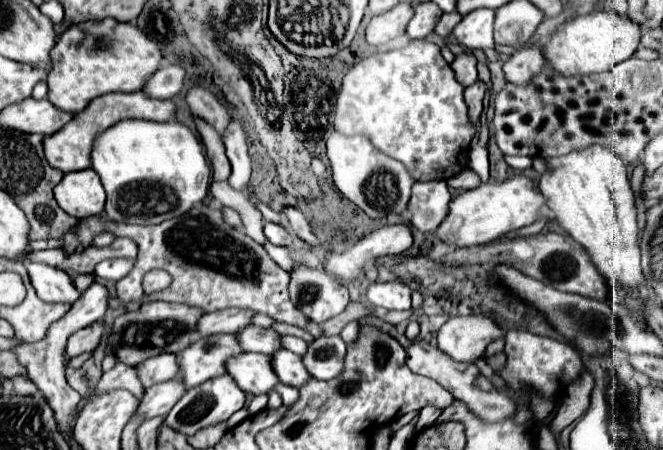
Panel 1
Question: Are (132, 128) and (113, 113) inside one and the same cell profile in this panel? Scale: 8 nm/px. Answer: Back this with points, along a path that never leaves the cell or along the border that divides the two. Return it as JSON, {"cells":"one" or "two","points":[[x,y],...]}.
{"cells":"two","points":[[91,165],[91,151],[98,134],[102,134],[102,132],[110,129],[119,121],[127,119],[142,119],[159,123],[171,121]]}

